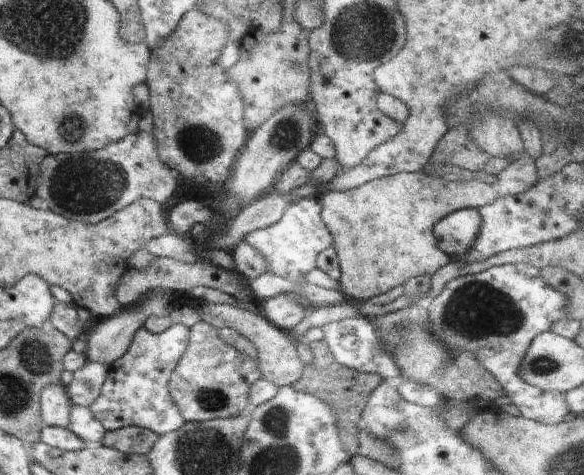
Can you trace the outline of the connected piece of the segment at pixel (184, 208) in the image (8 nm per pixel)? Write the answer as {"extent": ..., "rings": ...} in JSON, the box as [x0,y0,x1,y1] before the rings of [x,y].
{"extent":[169,200,213,234],"rings":[[[183,200],[177,206],[173,206],[173,210],[169,214],[169,224],[175,232],[185,234],[191,230],[193,224],[199,224],[199,222],[203,224],[205,218],[209,218],[207,224],[213,224],[211,210],[205,204],[201,204],[197,200]]]}

